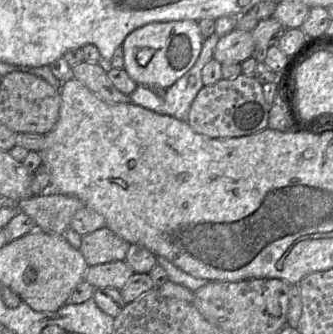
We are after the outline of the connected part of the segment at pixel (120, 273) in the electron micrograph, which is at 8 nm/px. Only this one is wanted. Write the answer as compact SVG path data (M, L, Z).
M119 260L89 266L84 279L95 288L114 287L120 290L133 274L126 261Z

